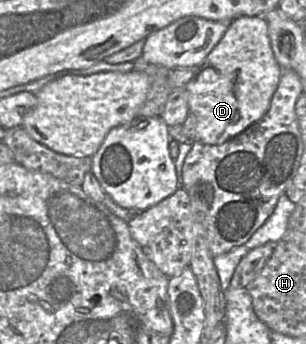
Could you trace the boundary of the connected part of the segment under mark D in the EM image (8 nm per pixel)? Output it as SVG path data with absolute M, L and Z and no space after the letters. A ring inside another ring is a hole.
M241 16L233 19L225 34L208 54L186 84L190 113L196 117L196 142L220 145L258 122L269 110L283 69L275 59L268 25L263 16Z

